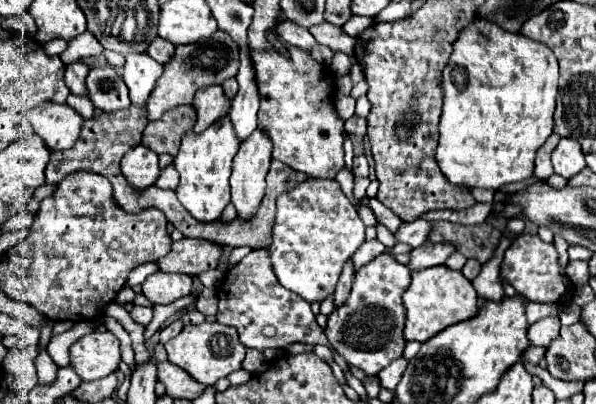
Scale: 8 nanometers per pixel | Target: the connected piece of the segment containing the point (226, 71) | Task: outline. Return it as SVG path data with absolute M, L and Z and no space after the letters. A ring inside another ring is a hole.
M216 30L214 36L206 40L198 40L194 44L176 46L174 56L170 58L170 64L164 64L164 74L158 80L154 92L150 94L150 104L146 104L148 120L158 120L166 110L192 104L194 94L210 84L222 84L228 78L234 78L240 68L240 44L234 42L226 32Z

